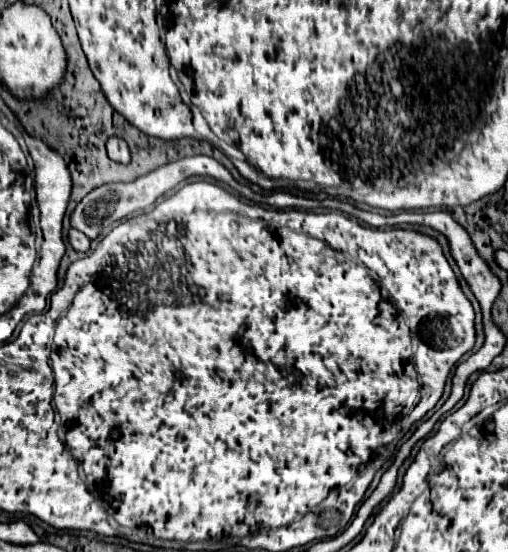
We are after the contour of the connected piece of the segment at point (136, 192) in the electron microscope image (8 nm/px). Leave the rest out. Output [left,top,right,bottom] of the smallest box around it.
[71,156,243,240]

